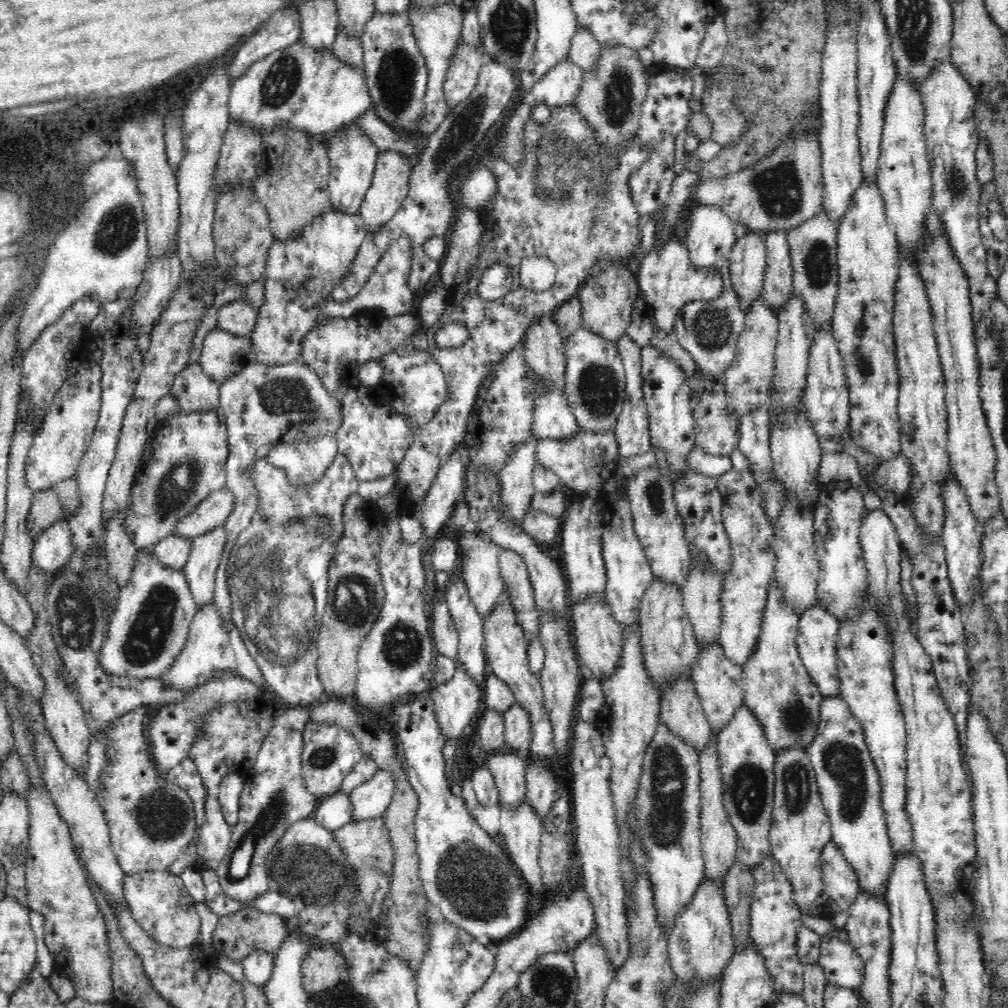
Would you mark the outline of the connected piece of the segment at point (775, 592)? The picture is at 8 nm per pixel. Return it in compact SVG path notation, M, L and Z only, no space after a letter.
M775 580L768 592L756 648L742 666L744 703L760 721L766 740L775 753L780 749L810 746L817 736L823 699L797 649L799 615L782 596L783 591Z

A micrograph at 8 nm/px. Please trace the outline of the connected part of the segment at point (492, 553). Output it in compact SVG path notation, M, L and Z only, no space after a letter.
M480 530L460 532L454 535L458 544L460 576L467 585L472 604L478 615L484 620L486 616L494 612L495 604L505 590L505 581L501 578L499 566L500 548Z

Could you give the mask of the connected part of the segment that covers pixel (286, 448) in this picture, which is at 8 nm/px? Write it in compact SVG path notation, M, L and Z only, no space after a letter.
M337 433L302 437L283 446L276 445L267 455L275 467L285 470L292 485L311 485L325 474L338 456Z

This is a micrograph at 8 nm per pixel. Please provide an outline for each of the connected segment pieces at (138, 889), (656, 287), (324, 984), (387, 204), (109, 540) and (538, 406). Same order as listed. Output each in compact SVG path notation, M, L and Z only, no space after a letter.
M166 871L138 872L124 876L124 898L127 907L131 910L136 922L158 943L172 948L190 948L196 943L200 934L201 918L195 909L196 901L190 896L189 890L184 886L181 875Z
M672 235L664 244L647 251L636 273L639 281L640 295L646 298L650 311L656 319L657 326L666 335L674 334L675 320L680 307L693 300L714 300L723 288L722 276L714 274L714 270L698 269L690 261L685 243L678 236Z
M335 946L312 948L302 960L303 987L310 992L322 992L333 988L347 978L347 962Z
M380 151L375 164L375 171L369 189L366 191L364 202L360 208L363 222L367 232L376 232L390 222L402 206L403 200L408 194L408 184L413 162L406 155L397 151Z
M120 511L119 515L105 524L103 534L109 563L109 575L119 585L119 588L126 588L126 582L130 580L137 554L137 549L132 545L130 537L126 533L124 520L126 520L126 512Z
M561 388L546 389L533 401L532 430L538 440L566 440L577 435L580 426Z

